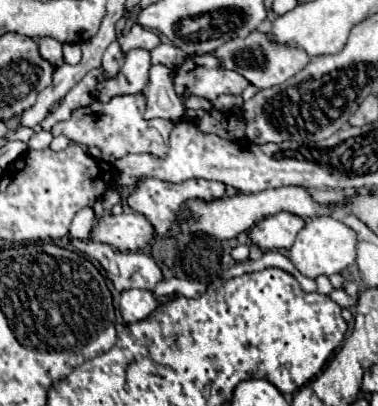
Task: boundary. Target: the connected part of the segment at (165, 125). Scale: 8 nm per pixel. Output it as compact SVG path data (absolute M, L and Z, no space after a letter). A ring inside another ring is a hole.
M114 95L108 103L92 101L86 107L78 107L72 111L68 121L60 121L52 127L52 135L66 135L68 139L86 145L98 147L102 159L114 163L130 153L150 153L160 159L168 155L168 139L178 121L172 119L144 119L146 111L146 95Z

